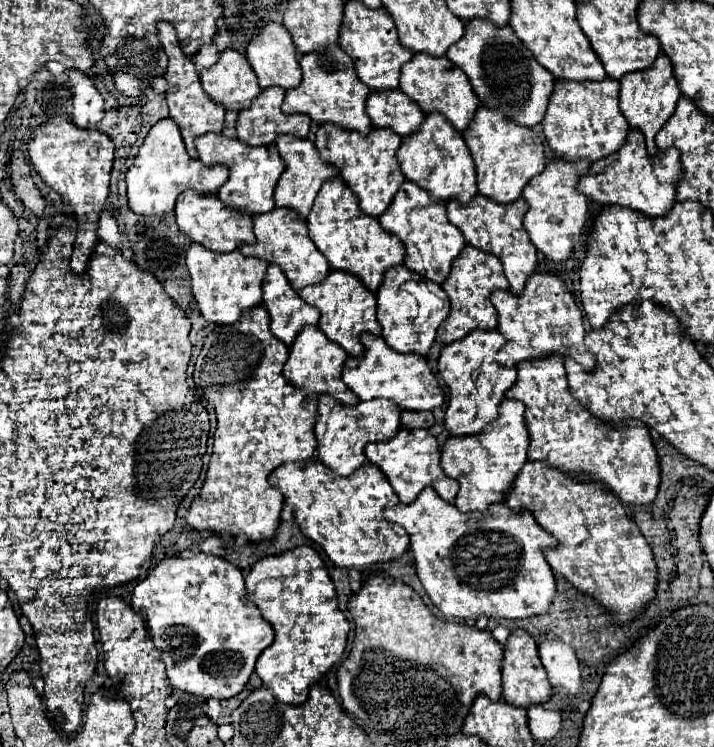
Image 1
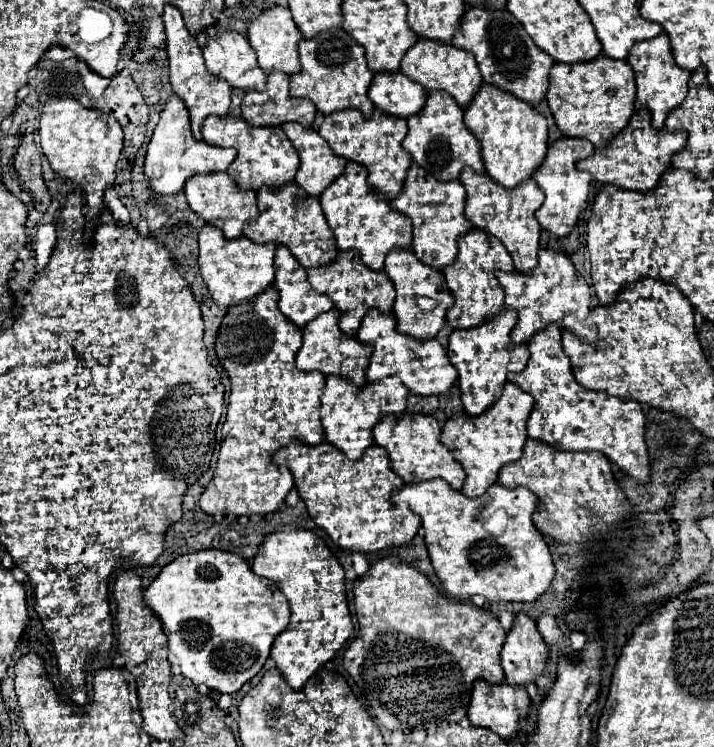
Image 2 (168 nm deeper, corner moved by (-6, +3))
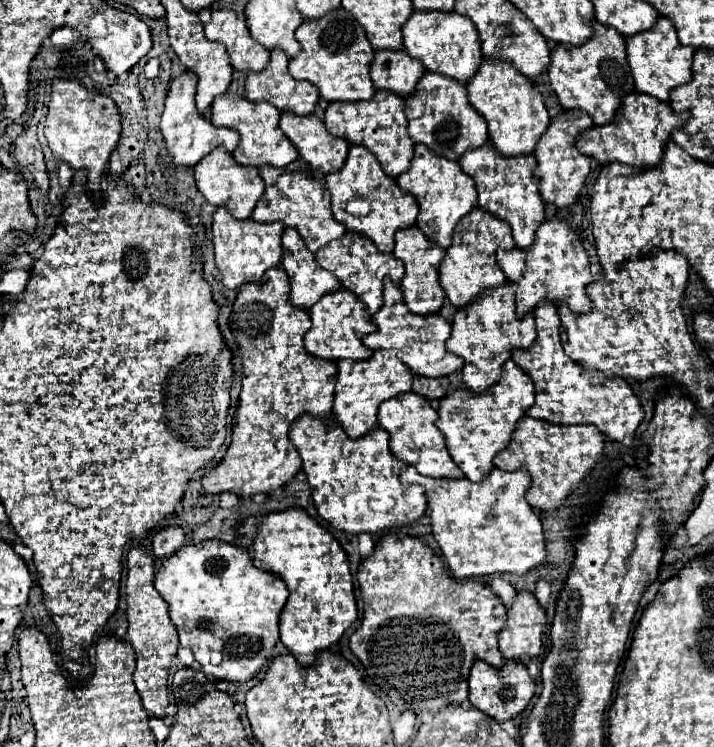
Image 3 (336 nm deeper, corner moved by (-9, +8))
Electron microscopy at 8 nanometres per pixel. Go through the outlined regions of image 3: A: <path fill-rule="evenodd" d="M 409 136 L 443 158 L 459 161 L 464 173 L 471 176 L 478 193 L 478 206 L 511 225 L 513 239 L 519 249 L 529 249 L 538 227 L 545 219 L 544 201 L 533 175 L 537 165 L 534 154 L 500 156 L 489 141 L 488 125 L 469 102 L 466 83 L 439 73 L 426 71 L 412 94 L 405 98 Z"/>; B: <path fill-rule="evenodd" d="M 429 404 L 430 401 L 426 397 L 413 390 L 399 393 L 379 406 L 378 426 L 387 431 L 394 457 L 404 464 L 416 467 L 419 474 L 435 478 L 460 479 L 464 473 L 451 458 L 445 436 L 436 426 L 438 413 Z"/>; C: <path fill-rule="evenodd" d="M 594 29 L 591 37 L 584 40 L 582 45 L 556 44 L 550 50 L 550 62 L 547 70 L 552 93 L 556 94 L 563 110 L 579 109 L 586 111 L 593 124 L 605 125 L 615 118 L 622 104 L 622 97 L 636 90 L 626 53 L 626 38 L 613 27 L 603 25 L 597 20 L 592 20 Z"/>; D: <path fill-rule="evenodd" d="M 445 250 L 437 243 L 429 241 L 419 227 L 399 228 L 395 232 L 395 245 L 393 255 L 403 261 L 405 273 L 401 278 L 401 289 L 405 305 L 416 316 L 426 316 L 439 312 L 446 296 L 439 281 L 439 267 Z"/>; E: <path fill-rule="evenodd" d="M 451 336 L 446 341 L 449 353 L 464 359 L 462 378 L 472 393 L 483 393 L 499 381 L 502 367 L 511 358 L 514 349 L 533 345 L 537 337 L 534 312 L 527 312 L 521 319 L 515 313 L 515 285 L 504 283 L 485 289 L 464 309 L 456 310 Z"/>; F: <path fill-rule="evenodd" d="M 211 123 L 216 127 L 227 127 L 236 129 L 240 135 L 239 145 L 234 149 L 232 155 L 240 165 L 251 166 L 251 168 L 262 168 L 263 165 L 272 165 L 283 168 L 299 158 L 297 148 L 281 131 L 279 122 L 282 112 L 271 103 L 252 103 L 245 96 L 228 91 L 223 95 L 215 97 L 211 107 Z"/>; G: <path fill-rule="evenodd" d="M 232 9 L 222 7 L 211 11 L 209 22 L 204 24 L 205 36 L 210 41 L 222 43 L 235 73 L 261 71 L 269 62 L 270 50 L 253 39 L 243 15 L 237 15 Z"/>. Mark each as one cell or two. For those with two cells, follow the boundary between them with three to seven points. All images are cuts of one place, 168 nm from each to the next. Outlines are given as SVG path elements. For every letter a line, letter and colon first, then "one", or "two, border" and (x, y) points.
A: two, border (488, 141), (478, 147), (469, 148), (459, 160)
B: one
C: one
D: one
E: one
F: one
G: one

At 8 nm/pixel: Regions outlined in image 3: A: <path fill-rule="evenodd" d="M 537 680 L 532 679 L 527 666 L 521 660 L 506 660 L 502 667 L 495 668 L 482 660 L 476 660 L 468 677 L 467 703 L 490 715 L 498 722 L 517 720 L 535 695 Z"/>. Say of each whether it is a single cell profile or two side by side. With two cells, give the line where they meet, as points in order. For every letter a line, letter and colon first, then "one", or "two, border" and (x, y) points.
A: one

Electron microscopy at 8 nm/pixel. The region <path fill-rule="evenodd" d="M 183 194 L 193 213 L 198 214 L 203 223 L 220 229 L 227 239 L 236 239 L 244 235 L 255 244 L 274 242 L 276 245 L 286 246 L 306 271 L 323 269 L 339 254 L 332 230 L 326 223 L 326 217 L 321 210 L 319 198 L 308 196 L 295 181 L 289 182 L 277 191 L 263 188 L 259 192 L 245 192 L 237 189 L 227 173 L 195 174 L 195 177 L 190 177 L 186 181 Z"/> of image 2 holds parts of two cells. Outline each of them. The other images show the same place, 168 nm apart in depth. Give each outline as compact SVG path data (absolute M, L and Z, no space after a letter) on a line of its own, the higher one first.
M227 173L195 174L186 181L183 194L193 213L198 214L203 223L220 229L227 239L242 237L244 227L256 222L259 216L257 192L237 189Z
M295 181L289 182L277 191L269 188L260 189L257 192L257 205L258 219L244 227L245 238L249 238L255 244L274 242L276 245L286 246L306 271L323 269L338 256L339 250L336 249L335 238L326 223L319 198L308 196Z

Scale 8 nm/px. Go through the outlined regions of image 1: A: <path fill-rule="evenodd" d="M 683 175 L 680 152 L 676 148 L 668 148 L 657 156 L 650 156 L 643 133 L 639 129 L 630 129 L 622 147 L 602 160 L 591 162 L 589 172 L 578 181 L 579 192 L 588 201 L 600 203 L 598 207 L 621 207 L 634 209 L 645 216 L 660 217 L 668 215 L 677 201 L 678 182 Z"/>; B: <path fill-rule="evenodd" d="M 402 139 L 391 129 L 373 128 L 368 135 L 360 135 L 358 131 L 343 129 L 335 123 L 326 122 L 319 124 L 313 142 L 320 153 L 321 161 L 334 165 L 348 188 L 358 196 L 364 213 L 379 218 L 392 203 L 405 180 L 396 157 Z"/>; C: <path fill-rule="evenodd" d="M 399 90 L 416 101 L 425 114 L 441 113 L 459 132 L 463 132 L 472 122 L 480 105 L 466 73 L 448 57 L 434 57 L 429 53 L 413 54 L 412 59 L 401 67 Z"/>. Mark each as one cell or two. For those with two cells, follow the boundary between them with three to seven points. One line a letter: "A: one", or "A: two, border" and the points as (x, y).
A: one
B: one
C: one

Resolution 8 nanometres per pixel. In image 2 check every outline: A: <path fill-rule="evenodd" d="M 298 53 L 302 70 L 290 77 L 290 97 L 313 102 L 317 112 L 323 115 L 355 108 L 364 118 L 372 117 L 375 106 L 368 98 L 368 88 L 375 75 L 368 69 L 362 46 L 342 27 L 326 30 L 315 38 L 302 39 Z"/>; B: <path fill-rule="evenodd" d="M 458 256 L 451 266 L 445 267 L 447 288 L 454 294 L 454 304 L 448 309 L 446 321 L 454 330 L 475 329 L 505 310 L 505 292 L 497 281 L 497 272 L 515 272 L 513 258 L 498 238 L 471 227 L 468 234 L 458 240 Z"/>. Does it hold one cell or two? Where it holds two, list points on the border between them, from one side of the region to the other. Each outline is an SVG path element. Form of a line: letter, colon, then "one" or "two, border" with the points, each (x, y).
A: one
B: one

